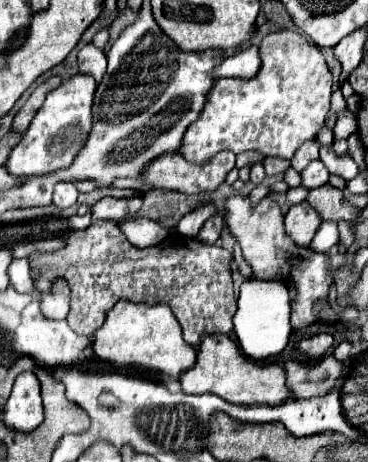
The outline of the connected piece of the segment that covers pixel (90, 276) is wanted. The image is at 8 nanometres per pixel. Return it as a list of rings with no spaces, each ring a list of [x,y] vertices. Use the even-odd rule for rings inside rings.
[[[96,220],[86,232],[72,232],[72,238],[68,238],[68,246],[56,252],[34,252],[28,256],[30,262],[30,272],[36,276],[36,288],[40,292],[48,292],[52,282],[58,278],[64,278],[70,288],[70,314],[68,314],[68,324],[78,332],[88,338],[94,336],[96,328],[104,322],[106,312],[120,300],[126,298],[130,302],[148,302],[148,304],[158,304],[166,302],[174,316],[178,318],[182,326],[184,340],[190,346],[200,344],[202,332],[216,334],[216,332],[232,332],[232,316],[236,310],[236,296],[232,288],[232,278],[230,278],[230,252],[220,248],[220,246],[208,246],[198,242],[196,238],[182,236],[182,234],[170,234],[162,244],[150,246],[150,248],[136,248],[132,246],[126,236],[118,230],[114,220]]]

